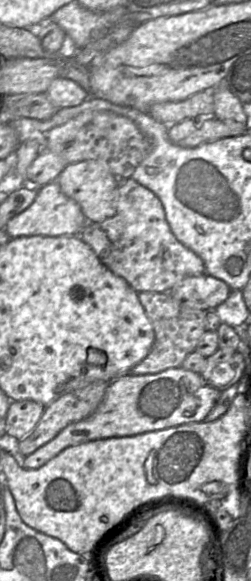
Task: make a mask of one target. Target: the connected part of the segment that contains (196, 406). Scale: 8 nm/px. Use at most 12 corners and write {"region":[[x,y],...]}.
{"region":[[184,368],[111,381],[93,414],[21,457],[204,421],[221,391]]}

